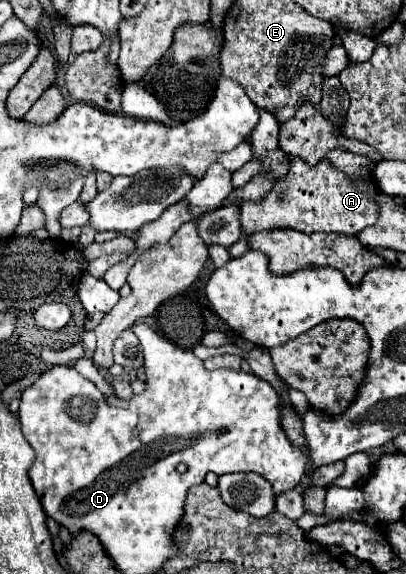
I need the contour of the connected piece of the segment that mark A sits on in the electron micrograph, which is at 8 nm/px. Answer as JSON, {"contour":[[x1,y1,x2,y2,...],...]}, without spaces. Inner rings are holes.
{"contour":[[288,155,290,171,284,179,274,183,272,191,260,203,244,203,240,213,240,223,246,233,254,233,260,229,276,229,276,227,292,227,302,233,344,233,358,235,364,227,374,225,378,219,378,205,374,197,380,193,374,177,350,181,342,171,322,161,318,167,310,167,302,163,298,157]]}

